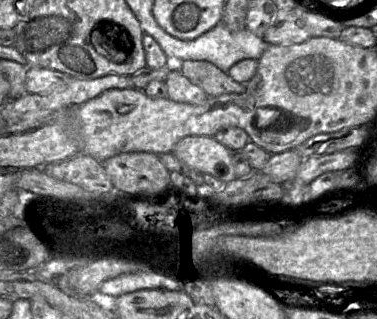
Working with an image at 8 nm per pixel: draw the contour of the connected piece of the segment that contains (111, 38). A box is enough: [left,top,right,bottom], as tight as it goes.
[90,20,134,64]

